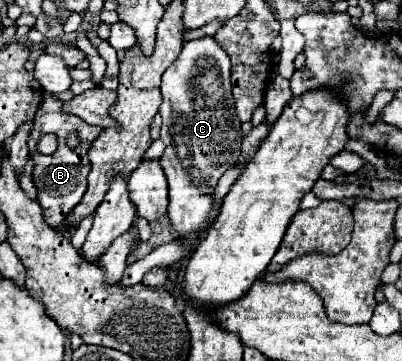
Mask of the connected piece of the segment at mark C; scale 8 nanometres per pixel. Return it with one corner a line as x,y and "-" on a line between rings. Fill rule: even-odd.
203,37
183,45
181,55
165,71
161,81
161,141
167,145
161,157
161,167
169,181
167,213
171,225
187,243
195,241
195,233
209,223
217,181
241,155
243,133
235,113
229,71
231,61
227,53
213,37
-
213,155
229,155
229,165
215,165

